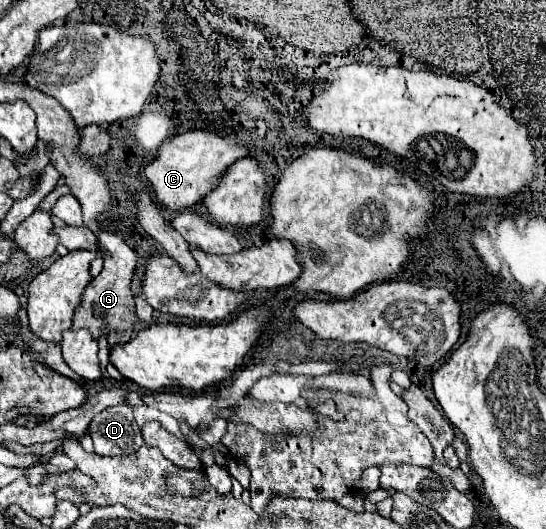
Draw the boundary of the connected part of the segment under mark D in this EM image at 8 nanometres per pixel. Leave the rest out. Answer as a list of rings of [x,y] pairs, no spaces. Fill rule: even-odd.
[[[127,404],[99,412],[89,424],[89,434],[93,438],[95,452],[101,456],[129,456],[143,446],[141,430]]]

